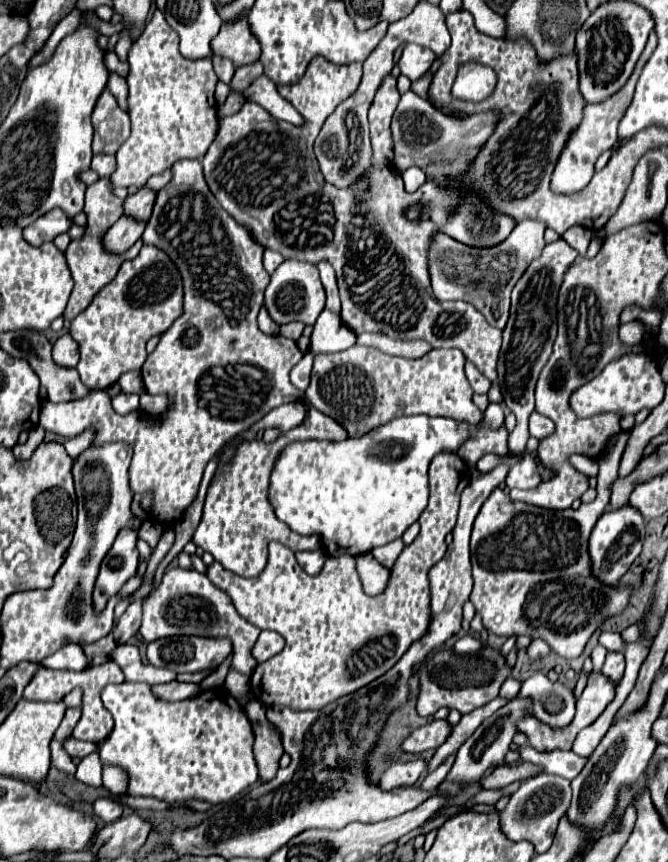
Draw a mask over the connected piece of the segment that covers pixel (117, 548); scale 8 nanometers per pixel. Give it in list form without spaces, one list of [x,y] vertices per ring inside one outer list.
[[[123,528],[115,538],[113,548],[103,558],[93,590],[93,604],[97,612],[101,612],[107,606],[109,598],[113,598],[119,592],[119,588],[137,572],[139,552],[135,544],[137,530]]]

